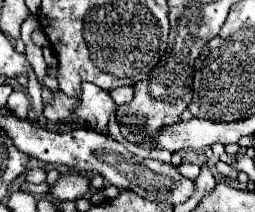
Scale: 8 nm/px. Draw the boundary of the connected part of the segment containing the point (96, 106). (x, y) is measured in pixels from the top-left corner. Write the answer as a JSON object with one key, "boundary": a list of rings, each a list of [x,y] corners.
{"boundary":[[[91,82],[81,84],[81,102],[73,106],[73,114],[87,122],[95,130],[107,130],[107,120],[111,112],[115,110],[113,100],[109,98],[109,92],[101,90],[99,86],[93,86]]]}

